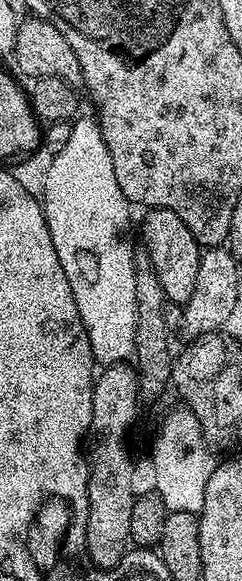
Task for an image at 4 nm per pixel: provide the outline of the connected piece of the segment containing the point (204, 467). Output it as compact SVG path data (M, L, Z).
M183 404L170 411L162 422L154 444L153 489L161 496L168 512L199 513L205 501L206 485L218 463L209 447L194 412Z

